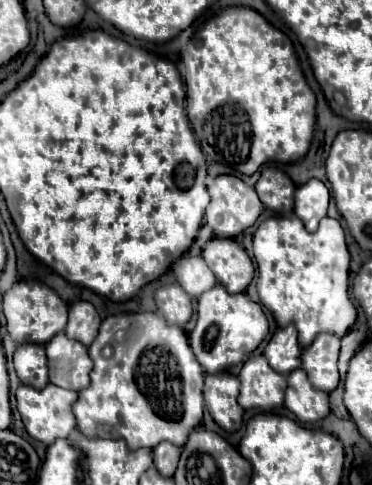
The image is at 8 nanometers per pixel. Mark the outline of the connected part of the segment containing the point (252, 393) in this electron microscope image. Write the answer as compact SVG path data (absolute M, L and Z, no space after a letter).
M264 355L250 357L238 375L240 395L238 403L244 409L274 409L284 403L286 377L276 373Z

